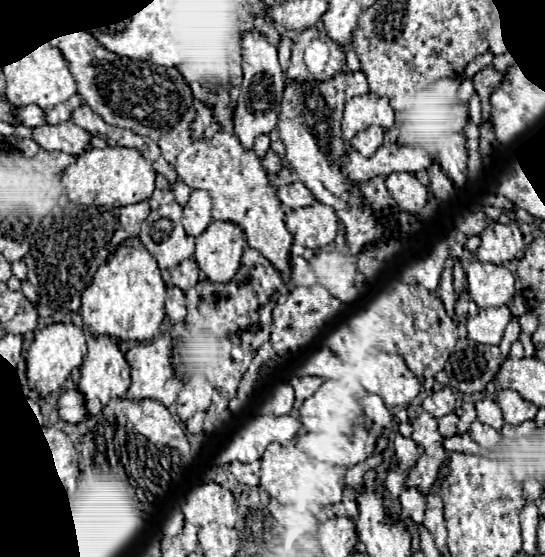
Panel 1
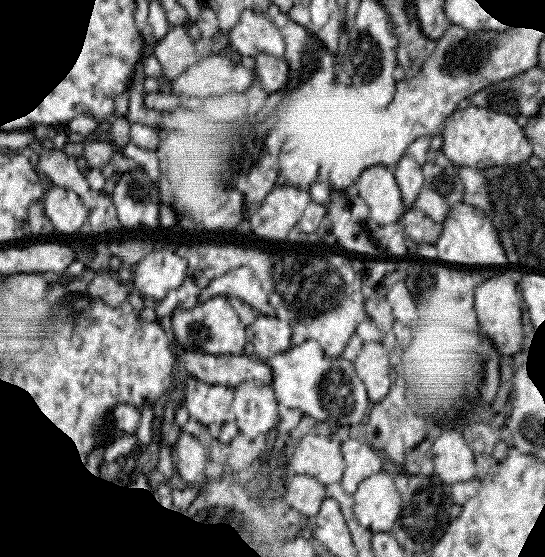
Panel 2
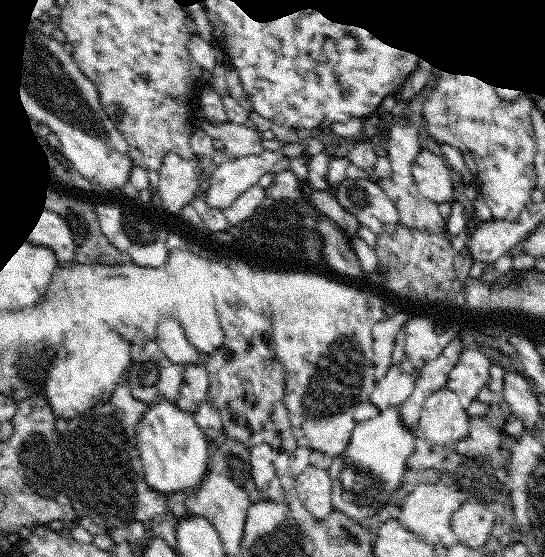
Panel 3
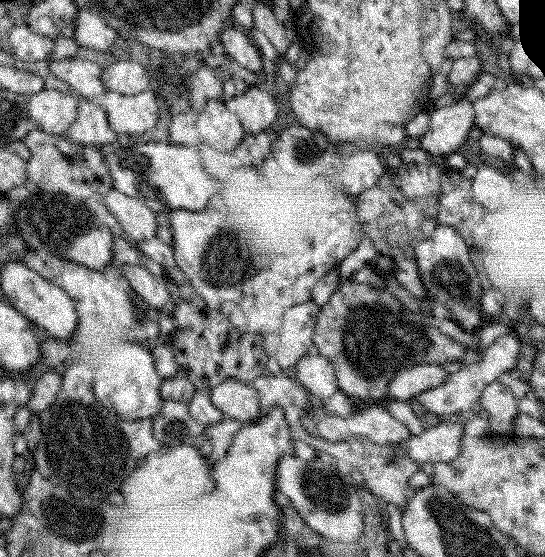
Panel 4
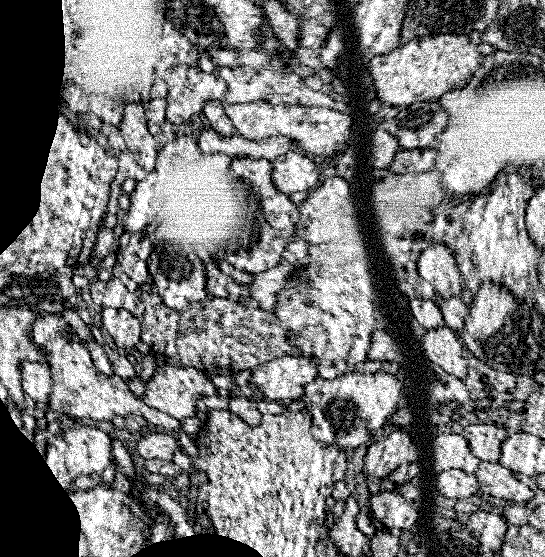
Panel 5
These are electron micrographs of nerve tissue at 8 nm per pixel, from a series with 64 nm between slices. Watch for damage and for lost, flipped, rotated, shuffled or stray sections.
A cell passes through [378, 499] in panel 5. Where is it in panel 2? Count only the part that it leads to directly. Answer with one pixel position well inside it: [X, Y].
[191, 458]

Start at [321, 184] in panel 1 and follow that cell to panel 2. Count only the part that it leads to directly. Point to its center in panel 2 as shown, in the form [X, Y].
[245, 153]

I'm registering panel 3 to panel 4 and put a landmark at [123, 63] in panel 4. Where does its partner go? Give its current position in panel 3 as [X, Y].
[492, 528]

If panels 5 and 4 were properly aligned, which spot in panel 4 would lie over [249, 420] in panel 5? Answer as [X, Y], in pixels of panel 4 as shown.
[386, 126]

